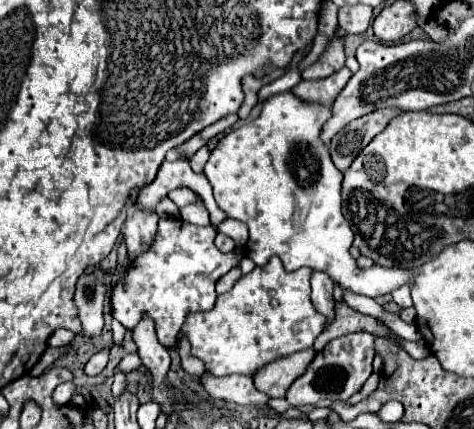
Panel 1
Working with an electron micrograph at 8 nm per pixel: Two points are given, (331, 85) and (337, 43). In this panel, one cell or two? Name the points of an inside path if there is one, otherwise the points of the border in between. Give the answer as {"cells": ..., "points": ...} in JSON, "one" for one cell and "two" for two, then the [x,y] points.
{"cells":"two","points":[[302,78],[306,80],[326,78],[326,76],[331,76],[332,74],[334,74],[334,72],[338,72],[338,70],[341,70],[345,66]]}

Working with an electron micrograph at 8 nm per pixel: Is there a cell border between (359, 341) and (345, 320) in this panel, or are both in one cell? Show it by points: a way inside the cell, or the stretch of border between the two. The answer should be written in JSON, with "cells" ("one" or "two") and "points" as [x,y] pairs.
{"cells":"two","points":[[316,351],[322,351],[328,342],[349,333],[369,332],[375,338]]}

